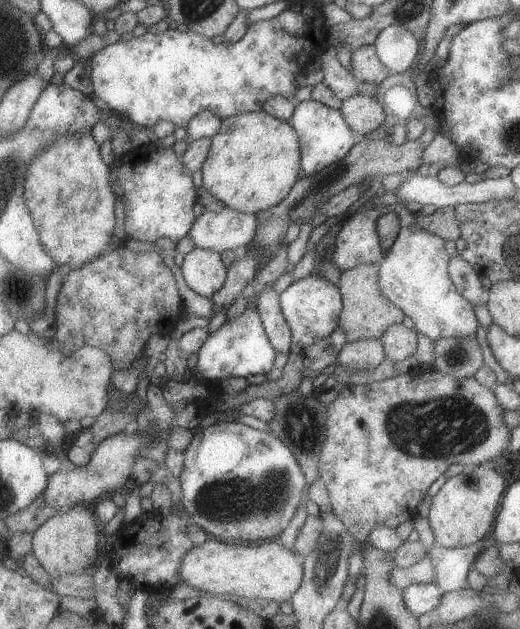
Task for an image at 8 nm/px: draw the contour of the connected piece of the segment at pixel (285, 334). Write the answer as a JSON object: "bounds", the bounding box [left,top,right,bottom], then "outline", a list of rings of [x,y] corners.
{"bounds":[257,284,292,353],"outline":[[[274,284],[267,286],[267,288],[263,289],[258,294],[257,303],[257,309],[260,312],[263,326],[265,327],[267,336],[269,337],[271,344],[275,347],[276,352],[289,353],[292,345],[292,332],[284,317],[283,311],[281,310],[280,294],[275,291]]]}

